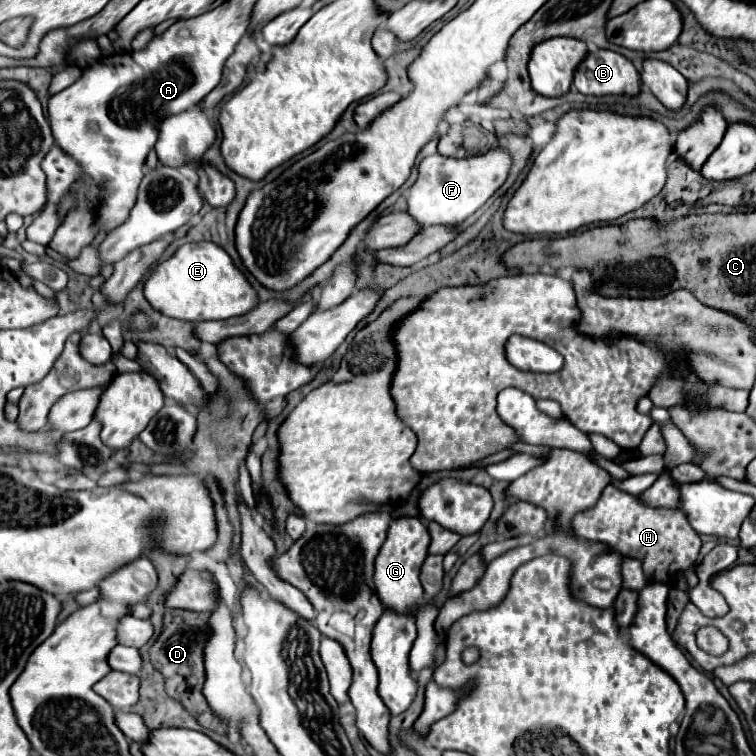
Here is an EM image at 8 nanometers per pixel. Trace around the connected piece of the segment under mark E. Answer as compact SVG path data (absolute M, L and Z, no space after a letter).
M213 242L183 244L169 260L161 262L143 286L149 304L165 316L205 322L225 320L251 312L259 304L259 296L247 276L235 266L233 258Z

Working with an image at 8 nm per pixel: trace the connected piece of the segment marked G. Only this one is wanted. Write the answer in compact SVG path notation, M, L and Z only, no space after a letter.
M397 518L391 524L387 540L381 546L381 552L375 560L375 586L383 606L395 610L397 614L413 614L417 620L419 638L413 644L413 650L409 656L413 674L419 674L423 668L433 668L435 650L439 650L439 646L443 644L439 634L435 634L433 630L435 614L439 614L439 608L429 598L423 596L423 586L419 582L419 572L427 558L427 546L429 546L429 532L419 518Z

